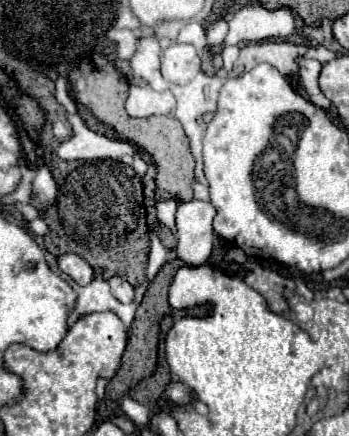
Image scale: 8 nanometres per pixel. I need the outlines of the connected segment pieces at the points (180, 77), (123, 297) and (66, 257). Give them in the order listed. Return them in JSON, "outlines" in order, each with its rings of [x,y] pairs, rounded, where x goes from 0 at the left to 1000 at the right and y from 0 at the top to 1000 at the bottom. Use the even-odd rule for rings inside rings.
{"outlines":[[[[493,101],[464,124],[464,174],[493,193],[533,193],[573,165],[573,128],[550,101]]],[[[344,633],[315,638],[315,661],[321,661],[321,674],[355,697],[372,697],[384,688],[384,661]]],[[[178,583],[166,587],[166,615],[178,624],[189,624],[201,638],[212,638],[229,656],[252,651],[264,642],[264,610],[252,601],[241,601],[235,592],[223,592],[223,583]]]]}

